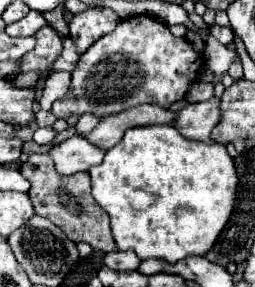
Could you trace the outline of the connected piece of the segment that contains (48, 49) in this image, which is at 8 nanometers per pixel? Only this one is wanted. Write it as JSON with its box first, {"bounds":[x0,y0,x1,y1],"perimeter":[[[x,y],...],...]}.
{"bounds":[20,27,62,75],"perimeter":[[[52,27],[40,29],[36,35],[36,49],[26,53],[20,59],[20,69],[22,71],[40,71],[42,75],[52,71],[52,65],[56,57],[62,53],[62,39]]]}

